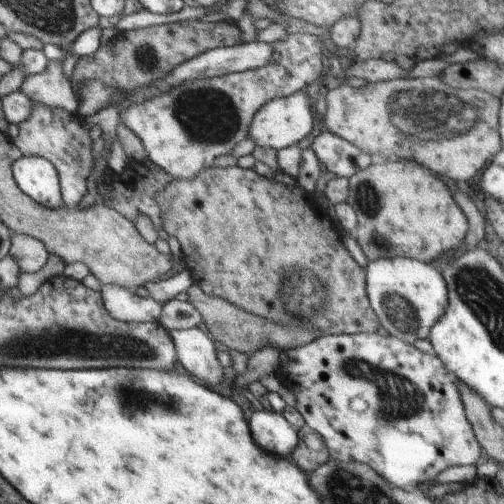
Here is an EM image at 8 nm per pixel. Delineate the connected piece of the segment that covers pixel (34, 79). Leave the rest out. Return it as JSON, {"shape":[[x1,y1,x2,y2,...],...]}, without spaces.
{"shape":[[48,62,42,74,28,75,20,91,34,102,48,107,62,108,70,114,78,113,77,100,72,92,71,82,64,75,60,62]]}

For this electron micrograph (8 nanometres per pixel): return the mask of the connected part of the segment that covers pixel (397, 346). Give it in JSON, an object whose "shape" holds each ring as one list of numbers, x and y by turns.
{"shape":[[344,333,323,335,310,342,310,344,297,346,296,348,287,349,290,363,288,366,281,366,286,370,287,377,284,383,292,388,296,395,296,410,302,414,306,424,320,434,325,450,328,451,329,458,340,460,343,463,356,462,367,465,374,470,384,481,391,486,400,488,404,491,415,490,418,484,435,480,440,472,454,466,472,466,482,456,480,444,474,436,470,422,468,422,462,396,456,385,456,376,449,373,444,364,434,354,424,354,417,350,413,344,406,344,398,338,390,336,380,336,378,333]]}

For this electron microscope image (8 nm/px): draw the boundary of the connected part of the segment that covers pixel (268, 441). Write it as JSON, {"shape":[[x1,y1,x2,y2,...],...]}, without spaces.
{"shape":[[280,410,257,412,250,416,250,427,258,446,270,454,290,458,299,439,297,431,286,421]]}

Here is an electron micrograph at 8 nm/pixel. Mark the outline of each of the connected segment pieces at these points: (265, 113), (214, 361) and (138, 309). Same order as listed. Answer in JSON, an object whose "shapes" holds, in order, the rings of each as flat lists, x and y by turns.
{"shapes":[[[302,90,290,94,290,96,282,96,282,98,274,98,274,100,266,102,265,107,254,118,250,129,250,138,254,140,256,146,272,148,276,151,299,143,313,130,314,119,311,106,313,105,310,102,308,92]],[[195,328,170,330,176,344,177,360,194,378,206,386,218,386,224,380,224,368,217,358,216,346,202,330]],[[104,284,101,294,110,316,121,322,159,322,164,308,164,302,156,302,154,296,138,296,134,290,116,284]]]}

